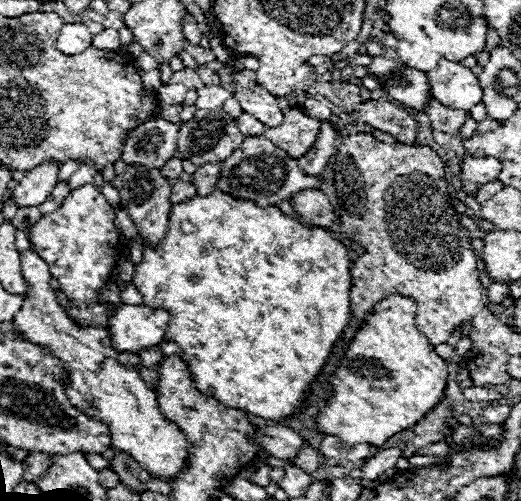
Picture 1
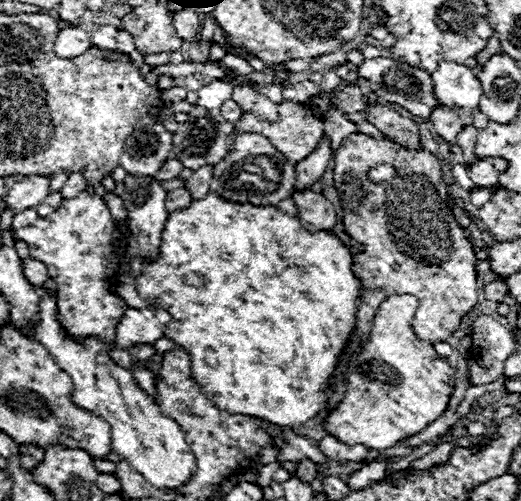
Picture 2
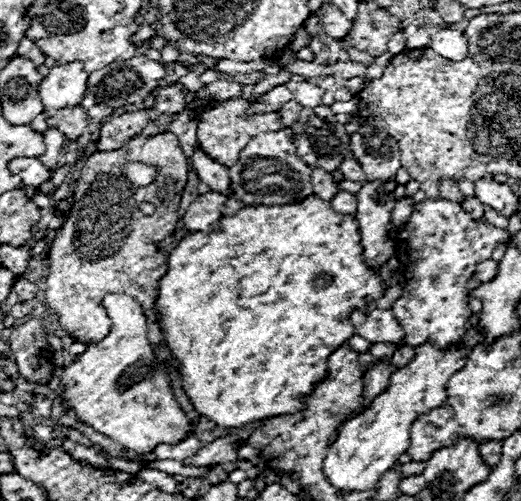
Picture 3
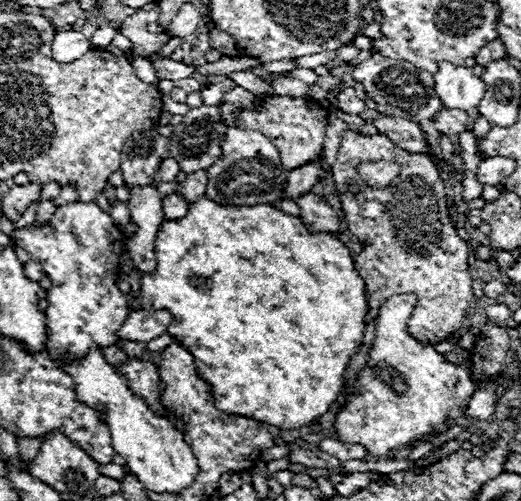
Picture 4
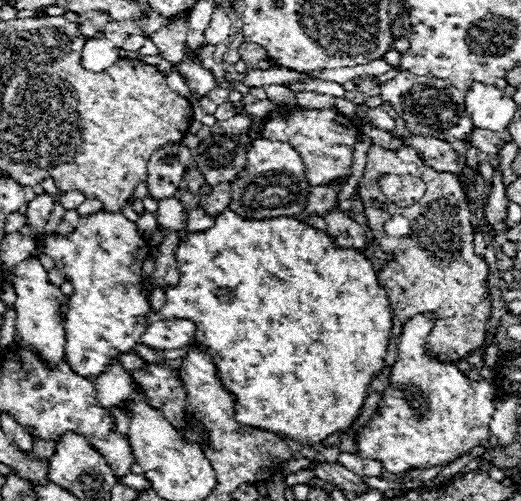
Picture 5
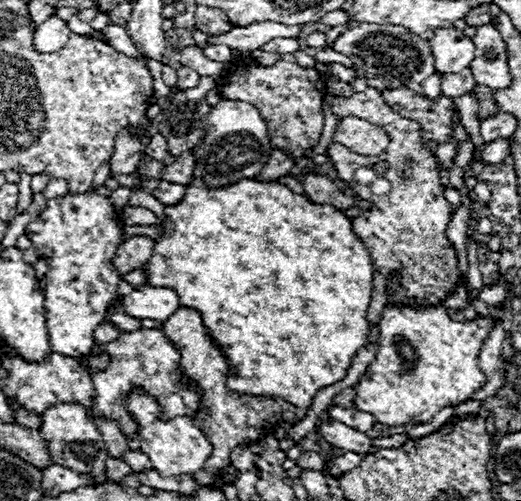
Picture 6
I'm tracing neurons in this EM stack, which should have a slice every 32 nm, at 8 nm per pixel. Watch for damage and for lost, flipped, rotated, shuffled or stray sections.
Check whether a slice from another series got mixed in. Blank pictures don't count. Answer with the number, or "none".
none

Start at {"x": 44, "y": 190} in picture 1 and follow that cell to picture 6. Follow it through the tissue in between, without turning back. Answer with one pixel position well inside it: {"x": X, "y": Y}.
{"x": 5, "y": 203}

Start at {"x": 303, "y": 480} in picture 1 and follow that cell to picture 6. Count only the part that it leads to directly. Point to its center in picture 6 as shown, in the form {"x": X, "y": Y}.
{"x": 314, "y": 482}

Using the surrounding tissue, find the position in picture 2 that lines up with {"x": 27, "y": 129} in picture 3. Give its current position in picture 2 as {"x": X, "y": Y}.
{"x": 493, "y": 129}

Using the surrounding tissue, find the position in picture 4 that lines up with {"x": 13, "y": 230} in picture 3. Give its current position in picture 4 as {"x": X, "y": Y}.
{"x": 507, "y": 230}

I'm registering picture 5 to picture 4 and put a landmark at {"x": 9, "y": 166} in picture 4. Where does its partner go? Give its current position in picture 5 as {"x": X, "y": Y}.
{"x": 36, "y": 170}

